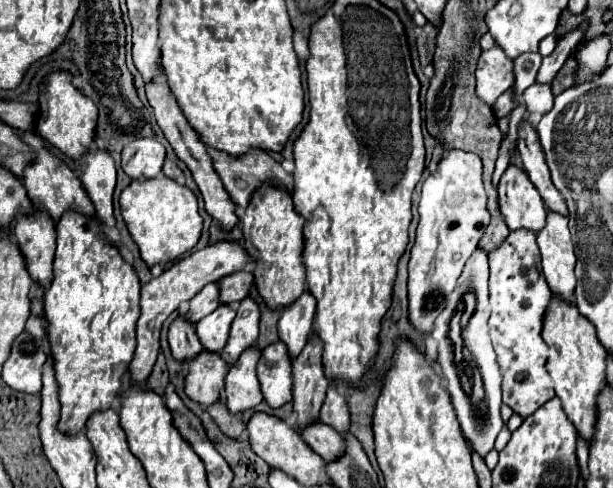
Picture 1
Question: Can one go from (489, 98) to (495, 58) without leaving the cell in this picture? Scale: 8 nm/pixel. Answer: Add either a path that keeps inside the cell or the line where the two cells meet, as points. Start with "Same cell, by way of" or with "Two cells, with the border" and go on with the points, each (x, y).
Same cell, by way of (495, 78)

